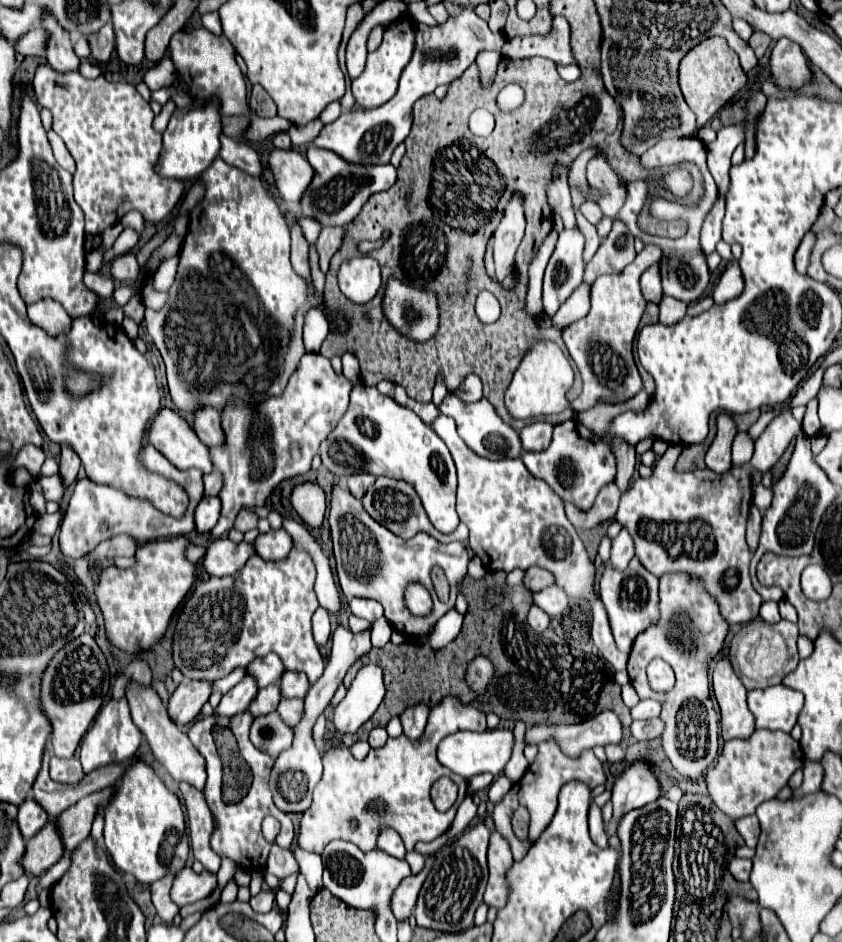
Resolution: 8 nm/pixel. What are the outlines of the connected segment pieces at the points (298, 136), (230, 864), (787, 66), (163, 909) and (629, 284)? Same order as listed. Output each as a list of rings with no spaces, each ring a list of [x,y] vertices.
[[[315,119],[315,121],[311,121],[311,125],[305,125],[303,129],[299,129],[299,127],[291,127],[289,129],[289,135],[291,135],[291,141],[293,141],[293,145],[295,147],[299,147],[299,145],[305,145],[305,143],[311,143],[311,141],[315,141],[315,137],[319,135],[319,131],[321,131],[321,127],[323,127],[323,123],[319,121],[319,119]]]
[[[227,857],[221,858],[221,866],[219,871],[217,872],[217,882],[221,890],[228,883],[229,879],[233,878],[235,872],[239,868],[239,865],[231,859]]]
[[[781,38],[771,53],[771,77],[781,87],[801,87],[811,79],[807,57],[801,47],[787,38]]]
[[[163,877],[163,881],[155,881],[155,885],[151,885],[151,899],[153,899],[157,915],[163,919],[163,923],[173,923],[173,917],[179,913],[177,905],[173,905],[173,901],[169,897],[171,883],[173,883],[171,877]]]
[[[645,245],[645,249],[637,255],[637,259],[621,273],[599,277],[593,283],[593,303],[589,313],[583,319],[563,329],[563,341],[583,377],[583,393],[571,403],[571,407],[577,413],[595,407],[599,401],[623,403],[635,397],[643,389],[639,371],[631,355],[633,337],[635,337],[639,319],[647,307],[647,301],[643,299],[643,293],[639,287],[639,277],[643,271],[639,267],[647,269],[653,263],[657,263],[661,257],[663,257],[663,251],[657,245]]]

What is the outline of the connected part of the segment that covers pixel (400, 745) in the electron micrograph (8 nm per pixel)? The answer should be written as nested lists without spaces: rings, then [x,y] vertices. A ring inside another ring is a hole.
[[[447,695],[431,709],[425,733],[417,741],[403,735],[389,739],[385,747],[371,749],[363,761],[353,759],[347,747],[327,751],[323,755],[325,771],[313,791],[313,803],[301,817],[299,847],[313,853],[323,853],[327,843],[333,839],[343,839],[355,843],[361,851],[371,851],[375,849],[375,841],[371,841],[371,837],[375,837],[375,829],[379,825],[391,825],[401,835],[407,851],[413,851],[417,841],[429,843],[443,835],[451,827],[457,807],[467,795],[467,779],[459,777],[437,761],[437,745],[447,735],[465,729],[479,733],[485,731],[485,713],[465,705],[459,697]],[[439,777],[451,777],[459,787],[457,803],[445,813],[437,811],[429,797],[429,789]],[[349,819],[355,819],[357,827],[351,827]]]

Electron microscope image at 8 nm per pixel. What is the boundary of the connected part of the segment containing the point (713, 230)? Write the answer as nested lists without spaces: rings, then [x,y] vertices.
[[[719,195],[715,201],[711,213],[707,215],[703,229],[701,229],[701,251],[705,255],[711,255],[715,251],[715,245],[721,241],[721,225],[723,225],[723,213],[725,213],[725,197]]]

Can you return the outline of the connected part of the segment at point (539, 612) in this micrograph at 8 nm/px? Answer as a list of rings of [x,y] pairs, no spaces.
[[[533,605],[531,609],[529,609],[529,615],[527,615],[527,623],[537,631],[537,633],[541,633],[541,631],[545,631],[547,627],[549,627],[549,615],[543,611],[543,609],[539,609],[537,605]]]

